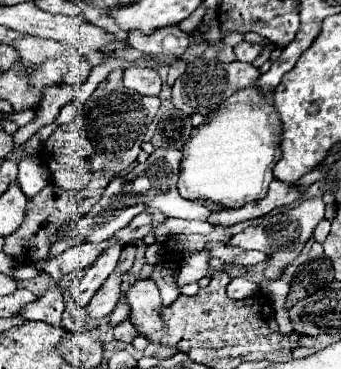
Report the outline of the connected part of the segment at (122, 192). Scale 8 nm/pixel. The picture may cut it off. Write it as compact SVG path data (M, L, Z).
M156 148L148 156L146 162L136 164L128 174L122 174L122 176L112 178L110 184L106 186L102 198L90 208L90 212L86 212L80 218L68 220L66 226L62 226L60 232L58 232L60 240L78 238L78 240L82 240L86 244L102 244L108 238L112 238L118 230L122 230L124 226L128 226L130 220L136 214L140 214L142 210L146 210L146 208L158 208L166 216L174 216L174 218L208 220L212 216L212 210L208 210L206 206L194 206L192 202L184 200L178 194L178 190L176 190L180 162L182 162L182 150Z

